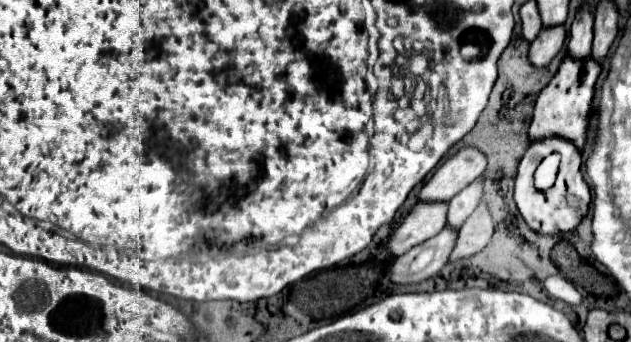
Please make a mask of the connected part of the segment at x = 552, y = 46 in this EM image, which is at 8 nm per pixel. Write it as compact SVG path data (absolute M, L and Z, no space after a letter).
M564 25L542 27L538 37L530 43L530 63L534 63L536 67L548 65L556 57L556 53L562 49L564 39L566 39Z

